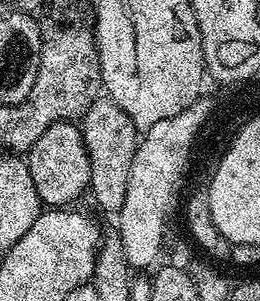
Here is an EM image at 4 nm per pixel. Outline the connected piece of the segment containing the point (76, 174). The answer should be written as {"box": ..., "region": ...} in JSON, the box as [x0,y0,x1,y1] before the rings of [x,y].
{"box":[25,122,90,208],"region":[[[63,122],[48,126],[48,130],[44,130],[44,134],[40,134],[36,146],[30,148],[28,155],[25,157],[25,162],[32,174],[32,186],[36,186],[36,194],[46,208],[65,208],[73,205],[73,200],[80,199],[82,192],[84,196],[84,193],[90,187],[90,163],[84,146],[82,129],[77,123]]]}

